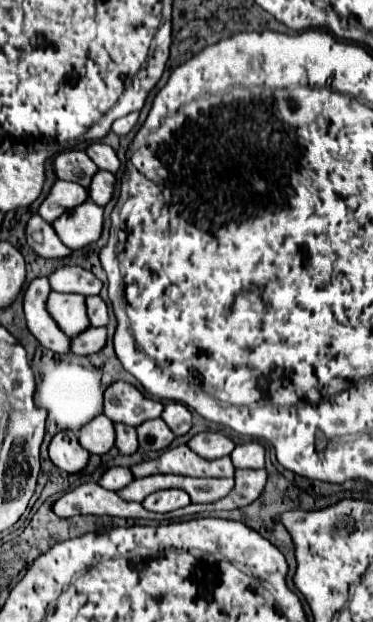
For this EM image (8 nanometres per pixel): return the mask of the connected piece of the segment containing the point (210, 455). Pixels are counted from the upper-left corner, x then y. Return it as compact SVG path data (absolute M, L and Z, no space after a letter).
M207 431L207 433L193 435L187 447L205 459L215 459L215 457L229 455L235 449L235 443L229 437L225 437L223 433Z

